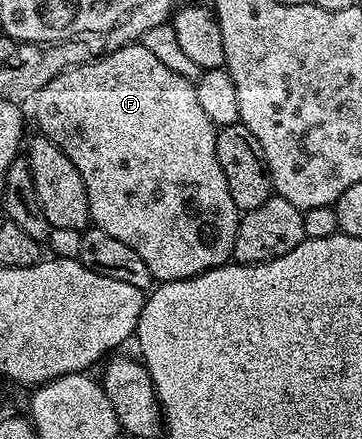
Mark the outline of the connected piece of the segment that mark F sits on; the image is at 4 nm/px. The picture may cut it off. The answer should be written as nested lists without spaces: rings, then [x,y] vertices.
[[[136,41],[102,55],[92,63],[62,71],[57,77],[53,77],[53,81],[49,81],[49,85],[45,85],[45,89],[41,89],[39,94],[34,96],[34,103],[35,119],[39,122],[38,130],[54,141],[61,149],[61,153],[69,157],[69,161],[73,161],[77,173],[81,173],[81,181],[85,181],[91,223],[105,229],[109,237],[117,237],[117,241],[129,245],[133,253],[138,253],[141,261],[145,261],[146,267],[149,268],[152,280],[168,283],[192,279],[201,273],[213,270],[214,267],[222,267],[232,258],[241,212],[237,209],[237,205],[233,205],[233,196],[229,193],[229,185],[225,182],[225,173],[221,173],[221,161],[217,161],[216,125],[213,121],[209,121],[205,109],[201,109],[201,104],[197,101],[197,89],[192,80],[181,77],[181,73],[173,73],[173,69],[167,68],[161,60],[153,57],[153,53],[149,53],[149,49],[145,49],[142,42]]]

